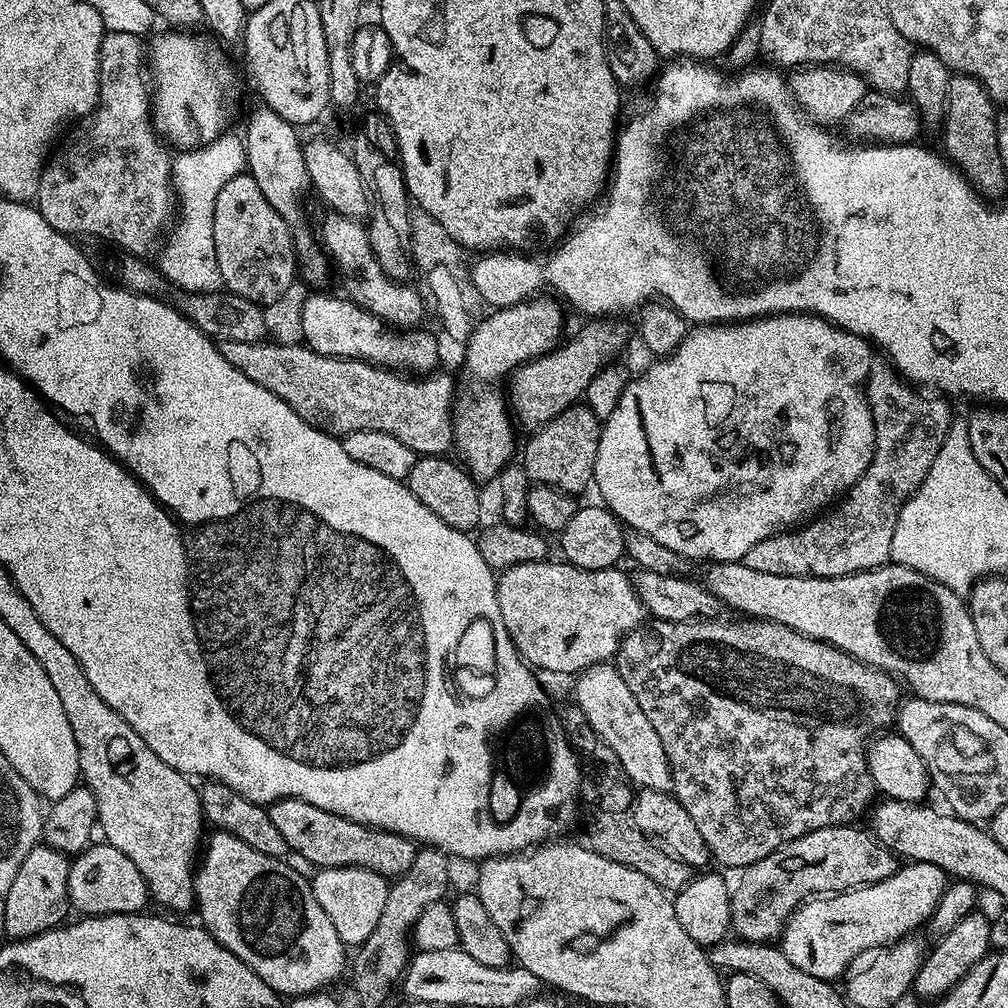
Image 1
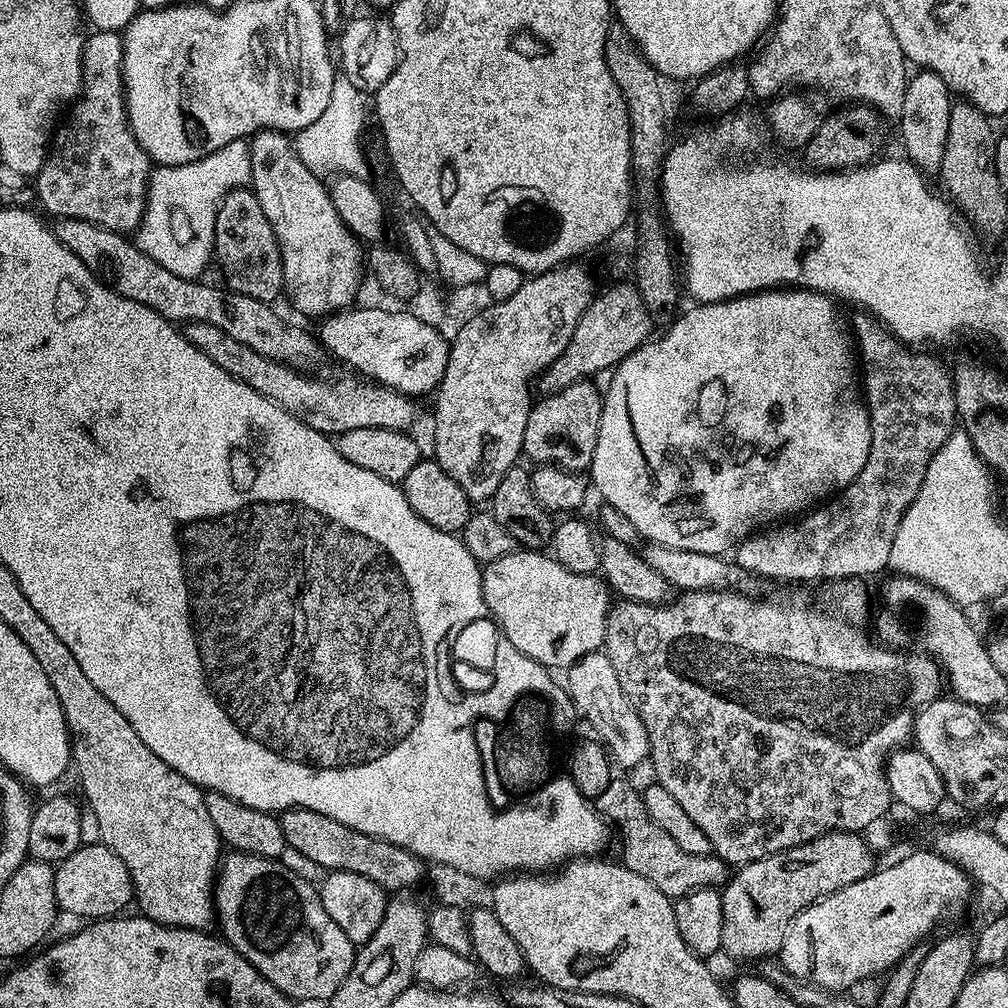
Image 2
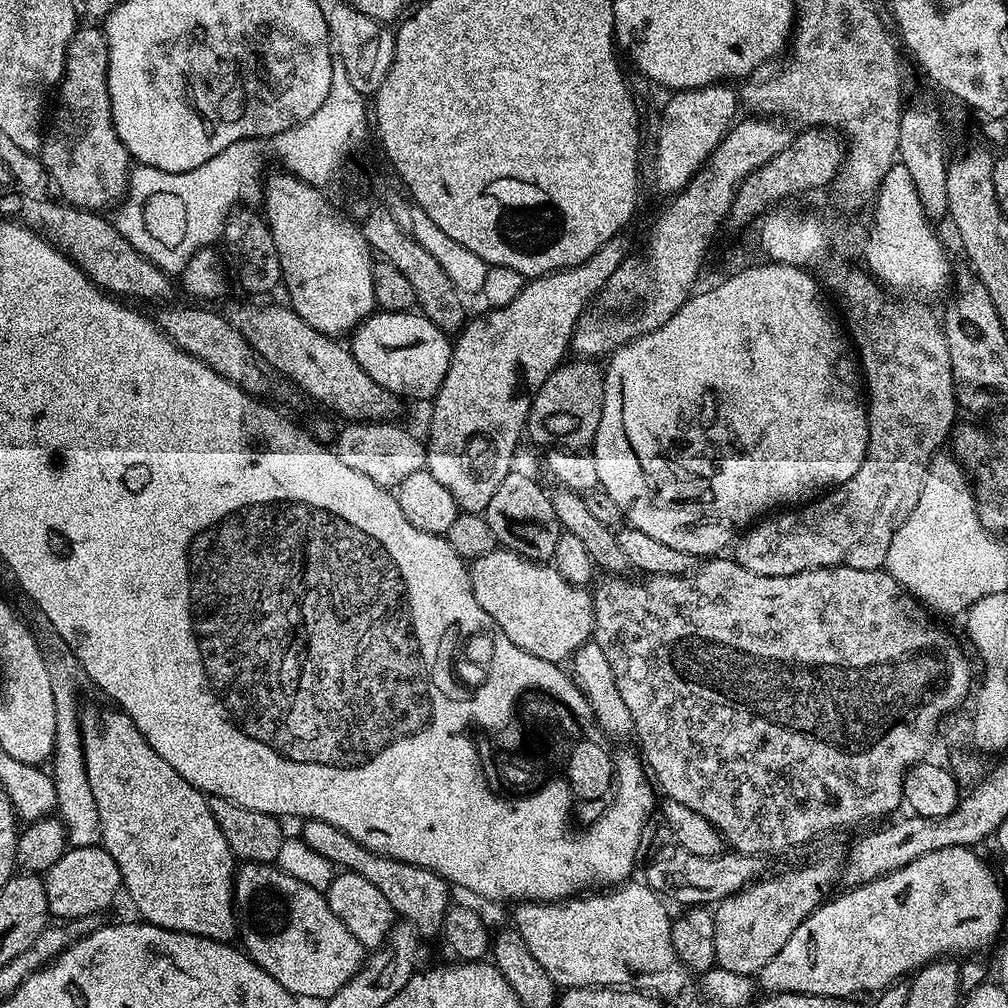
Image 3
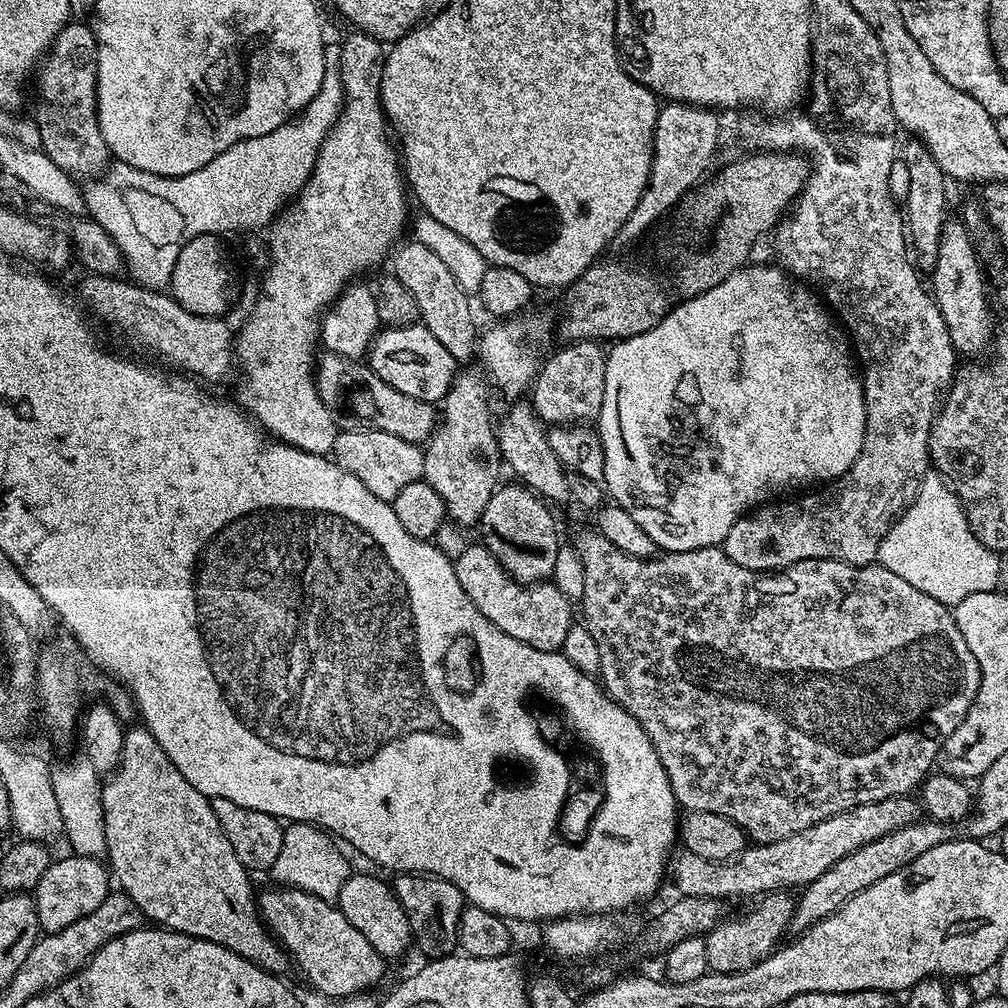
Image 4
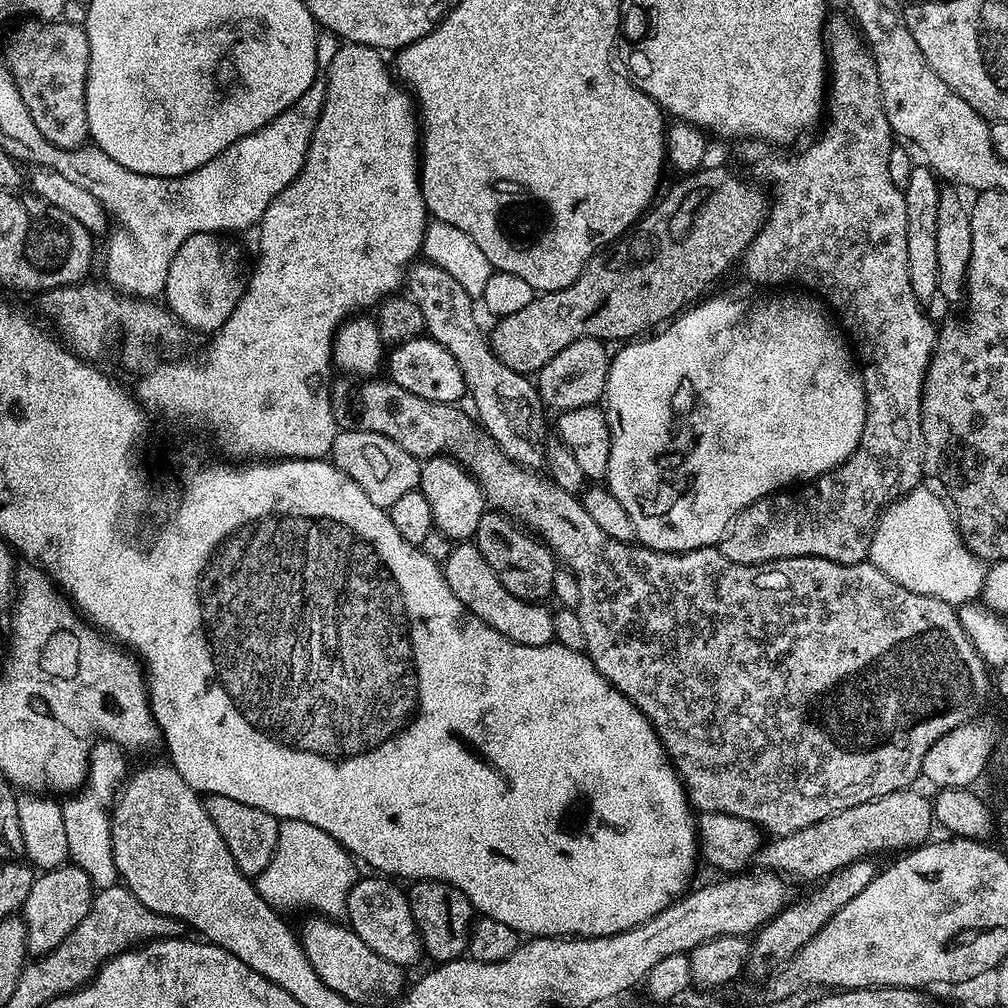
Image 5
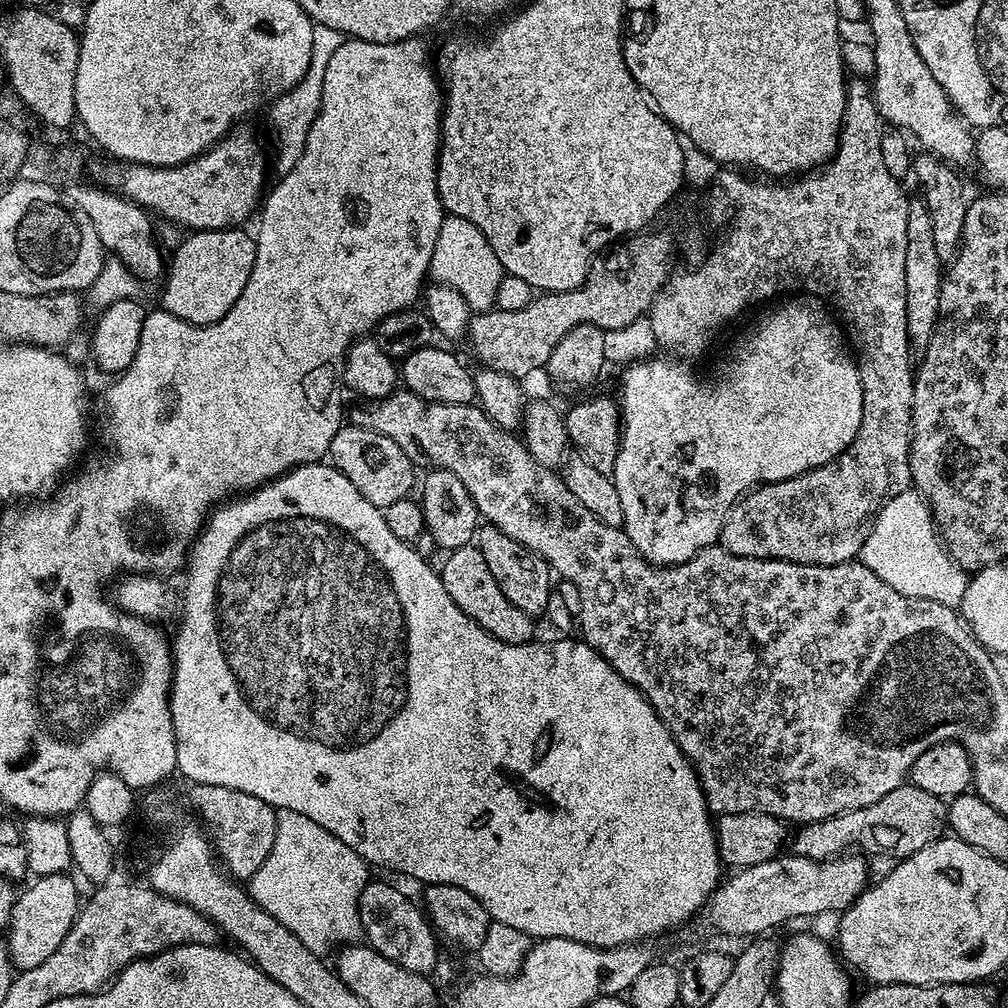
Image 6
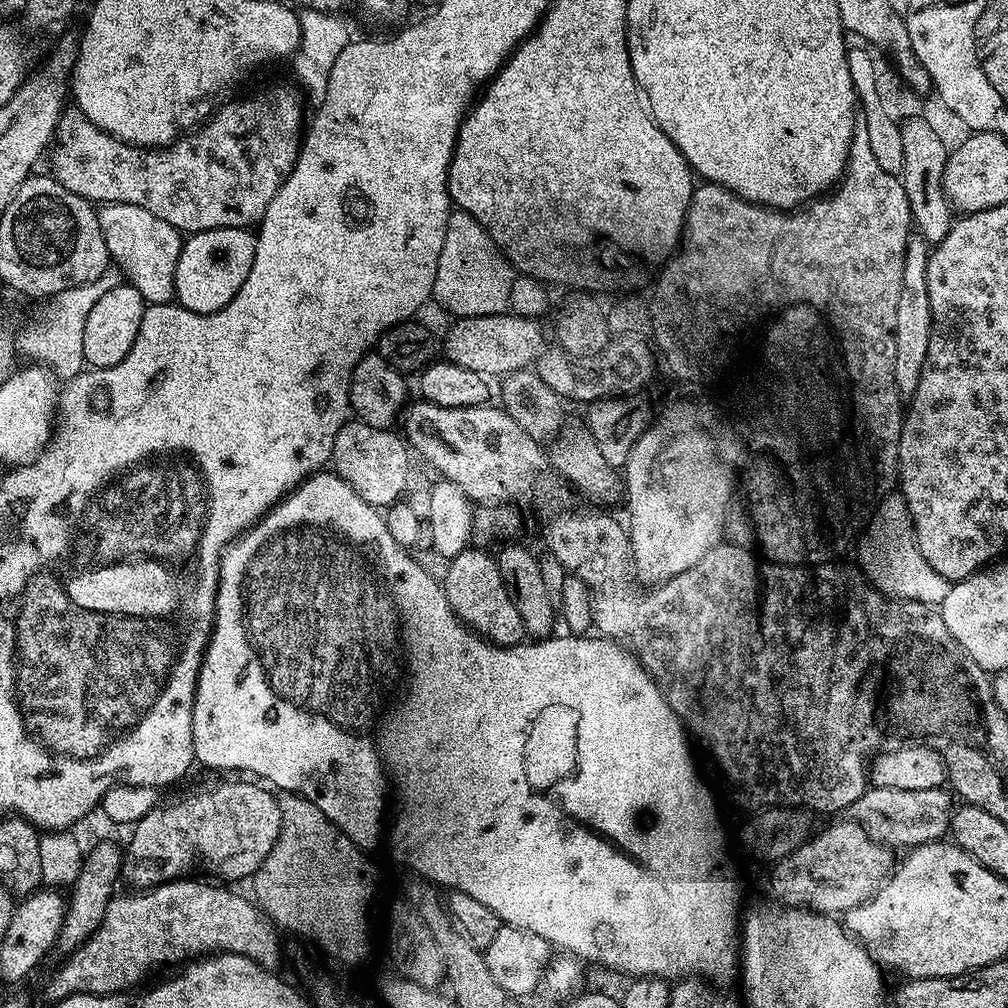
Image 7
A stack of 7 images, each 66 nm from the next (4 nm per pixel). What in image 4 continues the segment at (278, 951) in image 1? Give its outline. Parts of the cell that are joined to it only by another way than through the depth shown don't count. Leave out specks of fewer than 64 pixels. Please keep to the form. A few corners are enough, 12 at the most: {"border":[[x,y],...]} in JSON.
{"border":[[271,886],[260,918],[324,996],[375,989],[385,957],[335,903]]}

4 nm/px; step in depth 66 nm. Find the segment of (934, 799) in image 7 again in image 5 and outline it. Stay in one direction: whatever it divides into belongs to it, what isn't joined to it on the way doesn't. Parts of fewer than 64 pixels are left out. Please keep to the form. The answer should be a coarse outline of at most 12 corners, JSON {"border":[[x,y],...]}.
{"border":[[915,787],[769,839],[761,869],[817,880],[934,829]]}

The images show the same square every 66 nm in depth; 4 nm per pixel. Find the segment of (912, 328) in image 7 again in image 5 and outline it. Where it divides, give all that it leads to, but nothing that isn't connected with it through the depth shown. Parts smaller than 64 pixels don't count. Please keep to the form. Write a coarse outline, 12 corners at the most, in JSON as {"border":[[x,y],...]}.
{"border":[[913,167],[906,202],[906,266],[922,302],[937,299],[942,184]]}

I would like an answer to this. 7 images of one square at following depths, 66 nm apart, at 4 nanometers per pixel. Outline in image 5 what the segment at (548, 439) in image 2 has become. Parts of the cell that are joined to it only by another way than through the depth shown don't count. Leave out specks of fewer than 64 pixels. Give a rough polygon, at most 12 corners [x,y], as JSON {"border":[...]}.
{"border":[[578,338],[538,373],[557,413],[605,399],[610,352]]}

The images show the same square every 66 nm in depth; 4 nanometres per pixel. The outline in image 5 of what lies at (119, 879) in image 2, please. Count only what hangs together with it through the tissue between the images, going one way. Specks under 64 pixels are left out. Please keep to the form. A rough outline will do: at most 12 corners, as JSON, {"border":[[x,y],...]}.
{"border":[[86,870],[41,871],[22,909],[28,951],[53,952],[92,905]]}

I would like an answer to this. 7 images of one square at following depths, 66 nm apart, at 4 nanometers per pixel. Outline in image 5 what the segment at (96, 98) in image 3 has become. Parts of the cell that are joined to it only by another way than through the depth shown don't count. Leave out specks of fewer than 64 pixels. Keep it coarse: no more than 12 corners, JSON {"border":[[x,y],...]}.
{"border":[[28,18],[6,63],[59,148],[89,139],[83,23]]}

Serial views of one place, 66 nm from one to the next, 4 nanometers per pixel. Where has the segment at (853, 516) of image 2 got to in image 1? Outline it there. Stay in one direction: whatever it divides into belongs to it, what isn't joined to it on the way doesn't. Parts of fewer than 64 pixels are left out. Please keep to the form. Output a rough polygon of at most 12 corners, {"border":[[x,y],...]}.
{"border":[[884,358],[870,466],[835,507],[746,550],[766,574],[892,560],[894,526],[954,413]]}

